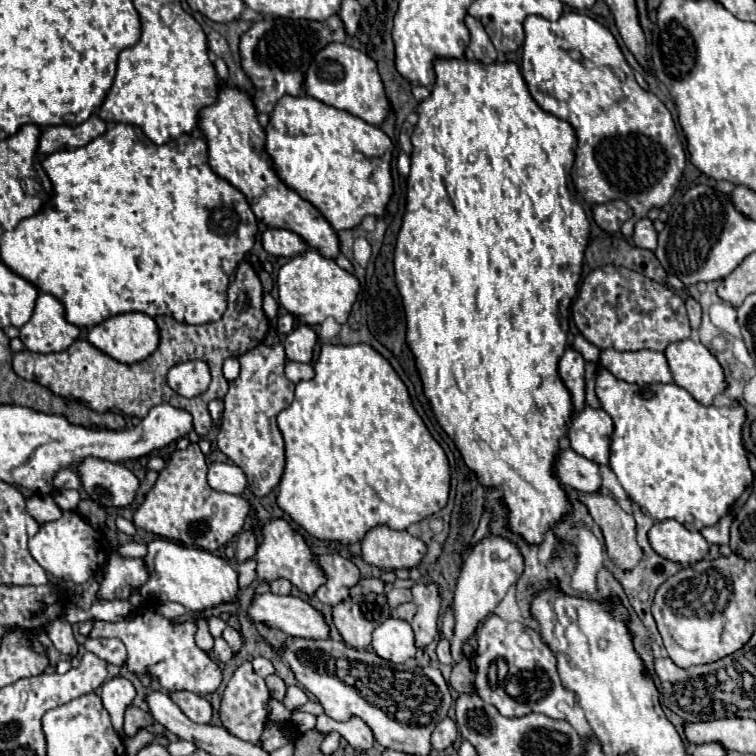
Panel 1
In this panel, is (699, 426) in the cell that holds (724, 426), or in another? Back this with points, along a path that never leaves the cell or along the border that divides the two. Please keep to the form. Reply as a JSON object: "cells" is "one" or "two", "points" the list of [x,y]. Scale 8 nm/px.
{"cells":"one","points":[[712,424]]}

